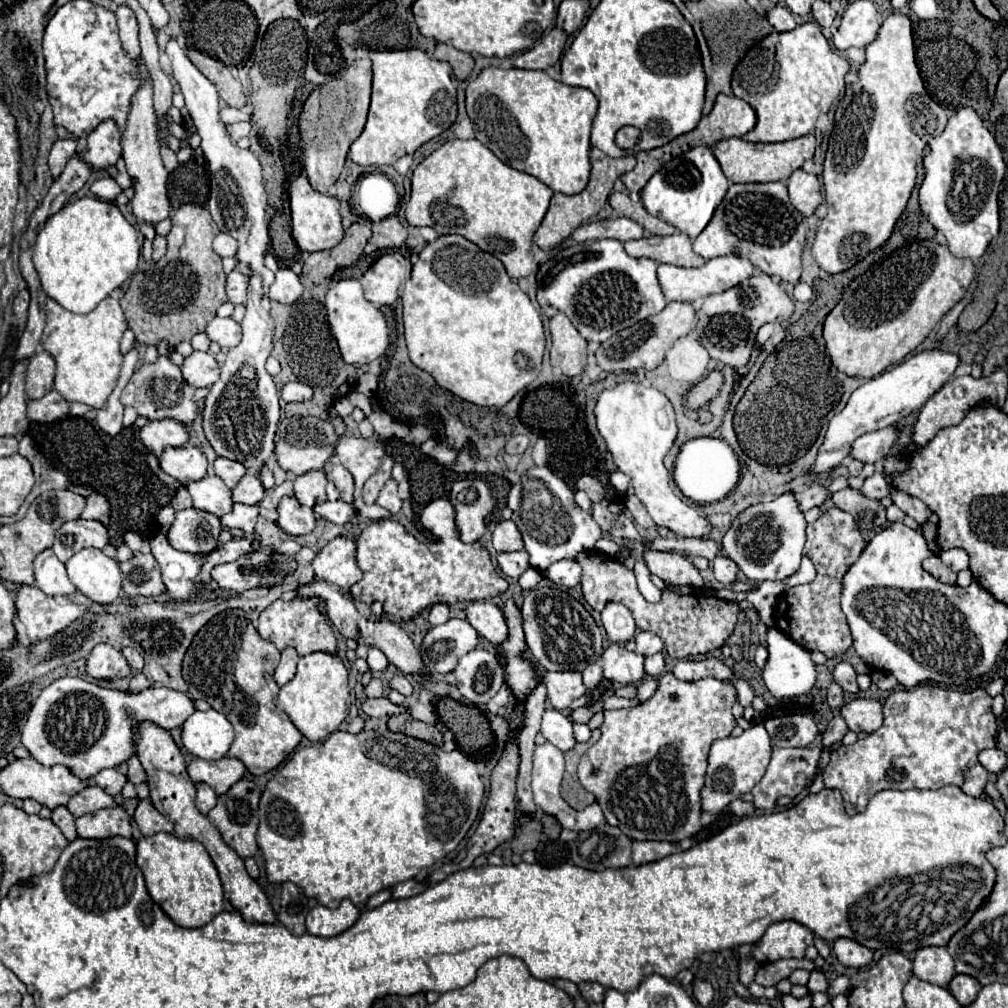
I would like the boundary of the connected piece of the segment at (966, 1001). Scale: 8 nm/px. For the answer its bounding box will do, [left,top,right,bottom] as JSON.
[949,975,981,1007]

